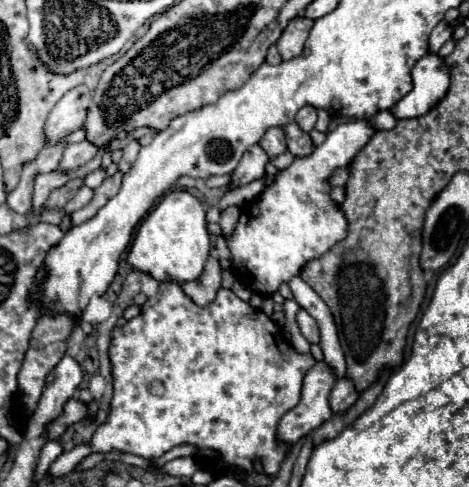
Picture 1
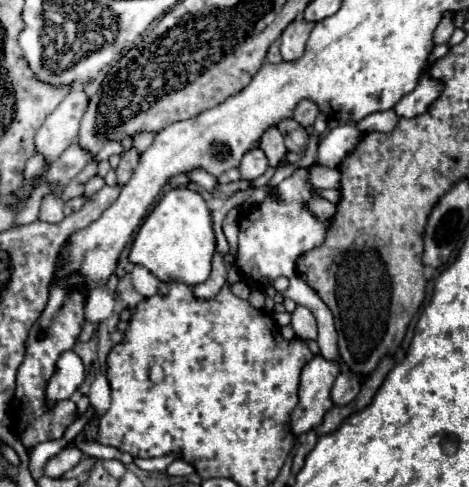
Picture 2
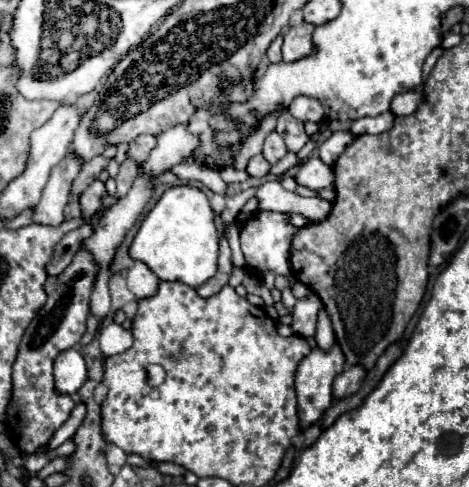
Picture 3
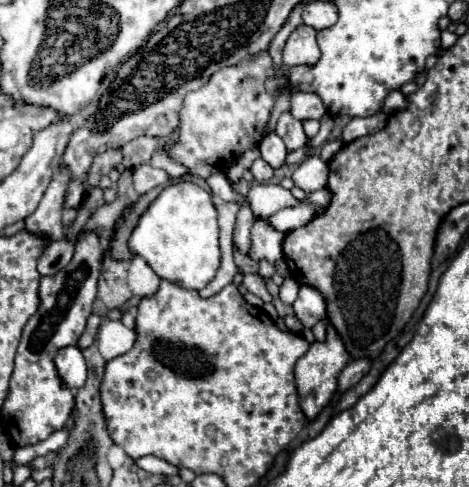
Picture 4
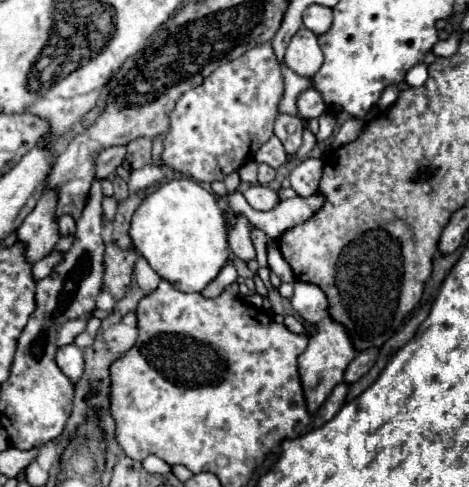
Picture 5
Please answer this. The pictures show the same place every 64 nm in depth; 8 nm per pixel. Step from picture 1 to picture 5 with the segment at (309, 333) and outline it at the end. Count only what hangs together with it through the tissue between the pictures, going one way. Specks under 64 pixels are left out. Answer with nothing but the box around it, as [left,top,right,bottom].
[290,282,328,324]

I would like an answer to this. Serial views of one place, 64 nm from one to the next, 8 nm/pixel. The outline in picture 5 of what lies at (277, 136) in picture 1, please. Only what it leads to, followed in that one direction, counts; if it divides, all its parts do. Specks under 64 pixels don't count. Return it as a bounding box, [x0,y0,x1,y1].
[256,136,286,168]

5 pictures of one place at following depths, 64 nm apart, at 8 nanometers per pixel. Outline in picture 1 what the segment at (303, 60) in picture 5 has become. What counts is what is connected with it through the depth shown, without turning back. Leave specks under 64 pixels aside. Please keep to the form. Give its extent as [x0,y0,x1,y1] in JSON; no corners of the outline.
[276,16,314,60]

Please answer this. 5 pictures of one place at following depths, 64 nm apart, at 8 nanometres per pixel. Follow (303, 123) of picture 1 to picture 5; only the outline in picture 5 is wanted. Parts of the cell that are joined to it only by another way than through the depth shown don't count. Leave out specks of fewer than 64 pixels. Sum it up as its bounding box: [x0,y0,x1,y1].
[298,88,328,120]

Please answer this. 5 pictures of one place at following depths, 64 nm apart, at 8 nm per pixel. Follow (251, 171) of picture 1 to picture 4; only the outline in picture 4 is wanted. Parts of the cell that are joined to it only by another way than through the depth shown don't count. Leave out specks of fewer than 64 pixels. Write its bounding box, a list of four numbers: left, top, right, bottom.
[250,158,274,182]

